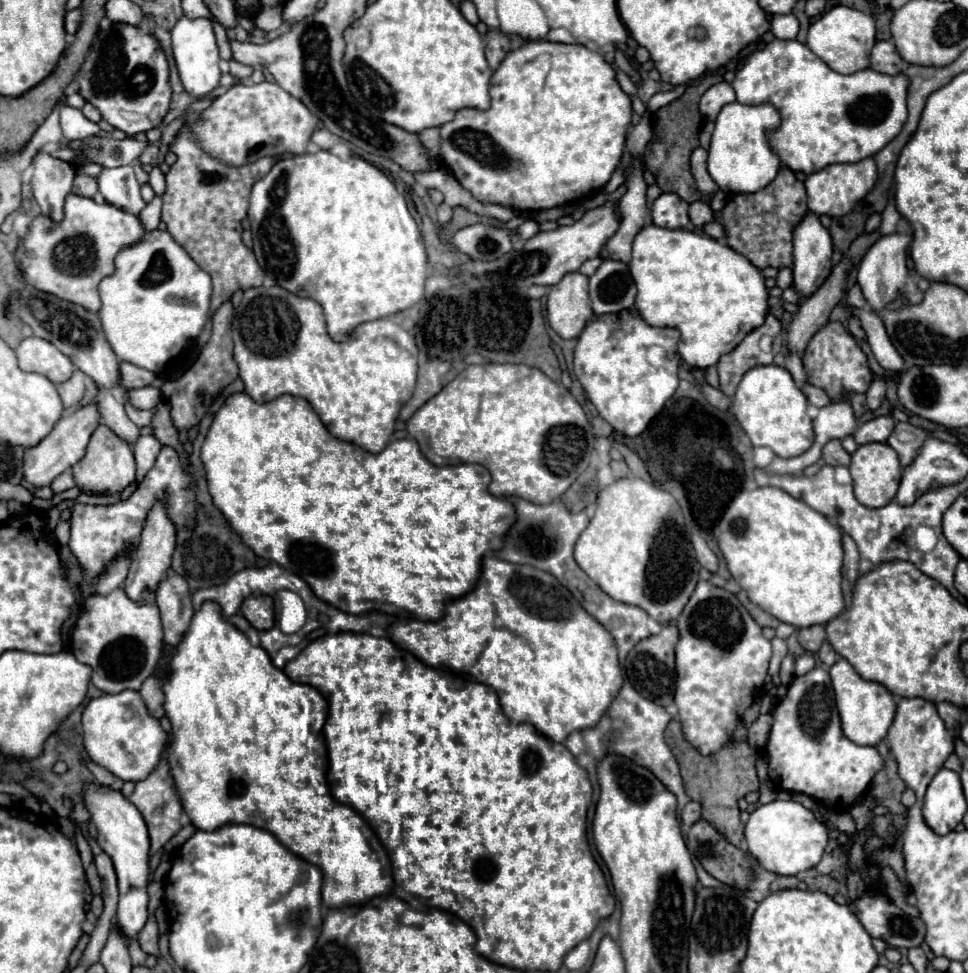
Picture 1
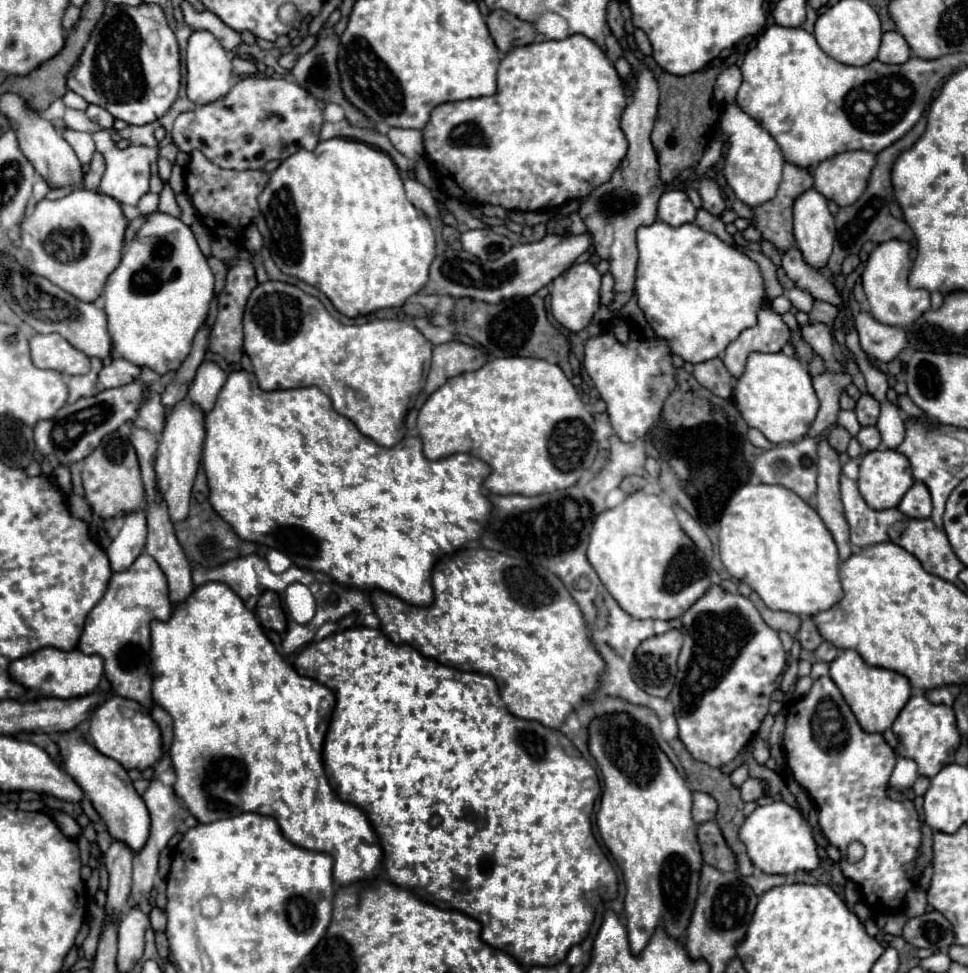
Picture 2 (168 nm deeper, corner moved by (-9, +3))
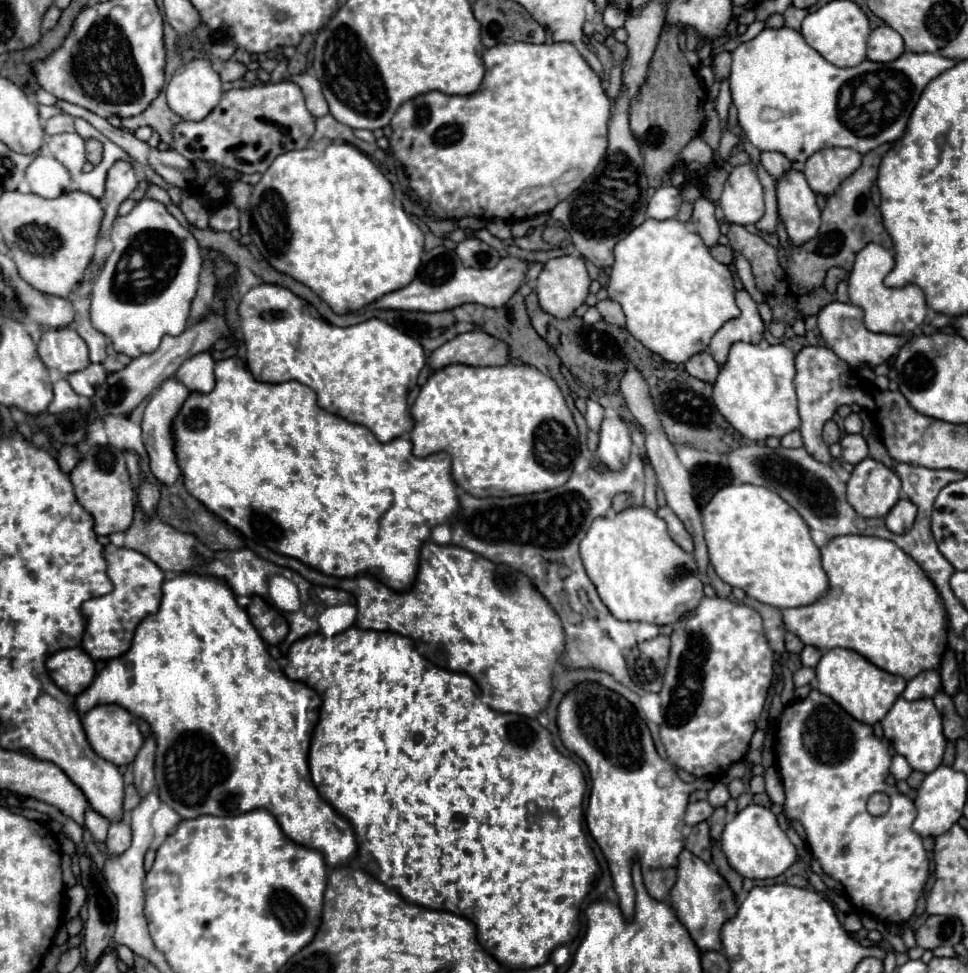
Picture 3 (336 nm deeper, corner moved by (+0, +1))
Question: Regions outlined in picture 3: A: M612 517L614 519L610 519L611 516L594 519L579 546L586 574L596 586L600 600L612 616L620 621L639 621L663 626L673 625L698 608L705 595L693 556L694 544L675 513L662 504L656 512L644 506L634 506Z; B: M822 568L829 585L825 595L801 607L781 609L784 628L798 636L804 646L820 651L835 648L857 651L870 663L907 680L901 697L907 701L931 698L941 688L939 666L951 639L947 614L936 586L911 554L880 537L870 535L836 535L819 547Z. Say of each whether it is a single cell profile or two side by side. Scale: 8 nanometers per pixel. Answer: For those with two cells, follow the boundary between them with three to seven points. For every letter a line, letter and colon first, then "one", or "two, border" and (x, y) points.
A: two, border (655, 514), (666, 523), (667, 533), (670, 537), (681, 548), (692, 554)
B: two, border (938, 670), (921, 670), (907, 680)

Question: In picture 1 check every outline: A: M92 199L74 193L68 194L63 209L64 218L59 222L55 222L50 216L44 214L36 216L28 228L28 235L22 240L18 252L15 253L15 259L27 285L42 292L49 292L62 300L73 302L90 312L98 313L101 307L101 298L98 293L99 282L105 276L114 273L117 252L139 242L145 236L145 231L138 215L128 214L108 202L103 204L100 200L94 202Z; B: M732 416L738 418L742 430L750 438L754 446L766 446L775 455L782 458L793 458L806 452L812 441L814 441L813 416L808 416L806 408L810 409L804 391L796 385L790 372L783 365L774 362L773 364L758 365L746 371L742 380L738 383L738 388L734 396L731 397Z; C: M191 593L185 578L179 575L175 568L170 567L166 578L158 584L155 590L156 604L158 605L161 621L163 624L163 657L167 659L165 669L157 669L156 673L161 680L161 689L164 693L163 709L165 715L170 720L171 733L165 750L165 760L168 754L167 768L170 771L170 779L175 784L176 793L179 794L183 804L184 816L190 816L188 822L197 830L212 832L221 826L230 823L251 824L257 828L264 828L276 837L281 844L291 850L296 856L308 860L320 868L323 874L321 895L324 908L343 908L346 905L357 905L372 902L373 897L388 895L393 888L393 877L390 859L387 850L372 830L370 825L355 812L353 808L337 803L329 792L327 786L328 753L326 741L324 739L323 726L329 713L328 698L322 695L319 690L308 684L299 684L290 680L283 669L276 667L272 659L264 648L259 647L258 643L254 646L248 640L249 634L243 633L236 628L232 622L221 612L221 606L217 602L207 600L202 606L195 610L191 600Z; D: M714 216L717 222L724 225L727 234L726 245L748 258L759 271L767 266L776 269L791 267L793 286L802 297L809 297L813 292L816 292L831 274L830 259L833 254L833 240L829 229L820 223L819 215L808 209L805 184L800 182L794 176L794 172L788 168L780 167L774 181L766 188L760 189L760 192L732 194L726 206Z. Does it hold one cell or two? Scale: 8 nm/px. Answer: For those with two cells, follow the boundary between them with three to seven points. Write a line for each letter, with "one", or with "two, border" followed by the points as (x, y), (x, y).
A: one
B: one
C: two, border (195, 610), (179, 641), (174, 645), (164, 646)
D: two, border (808, 209), (801, 216), (791, 233), (791, 267)

